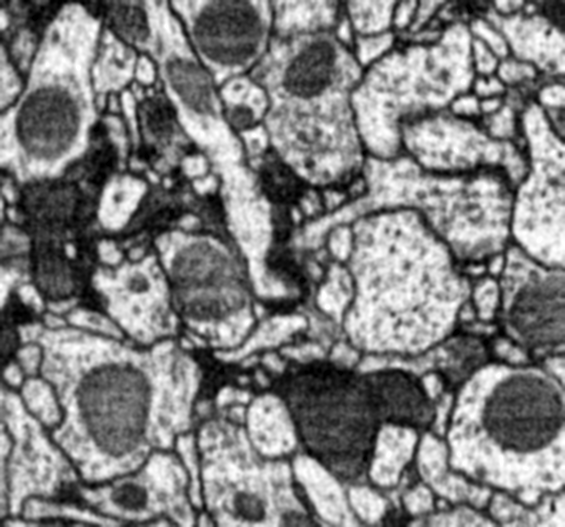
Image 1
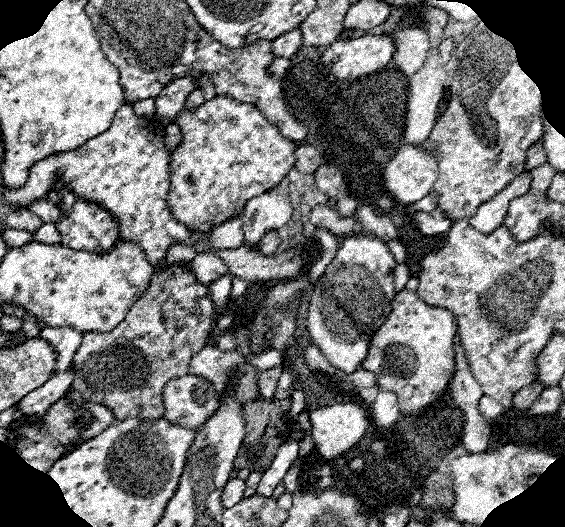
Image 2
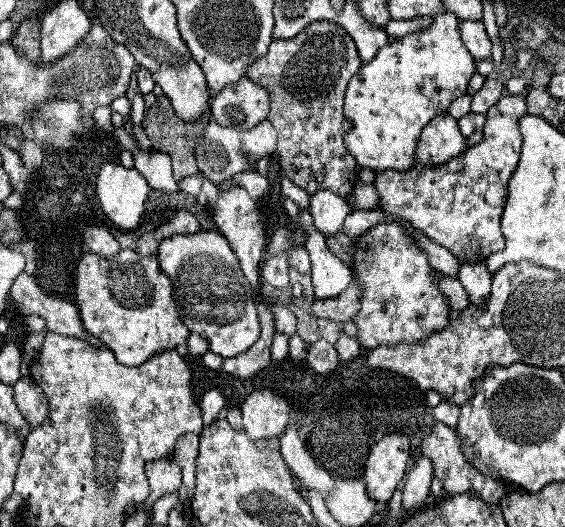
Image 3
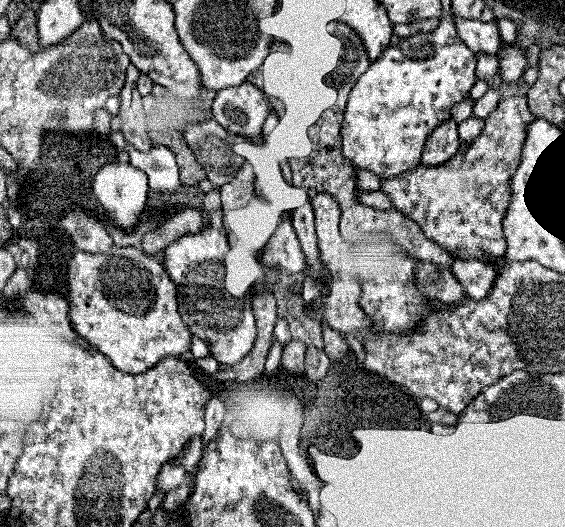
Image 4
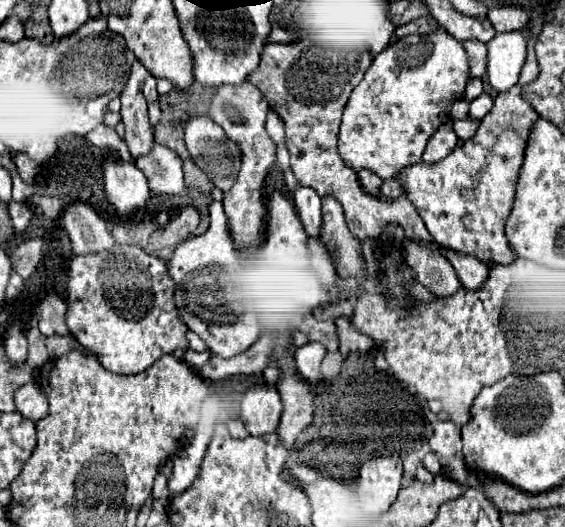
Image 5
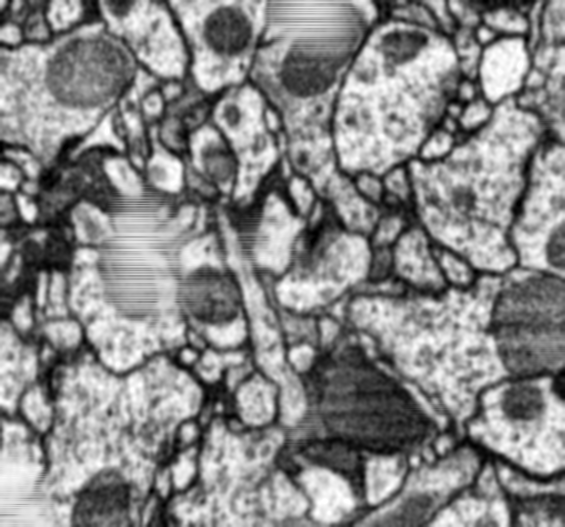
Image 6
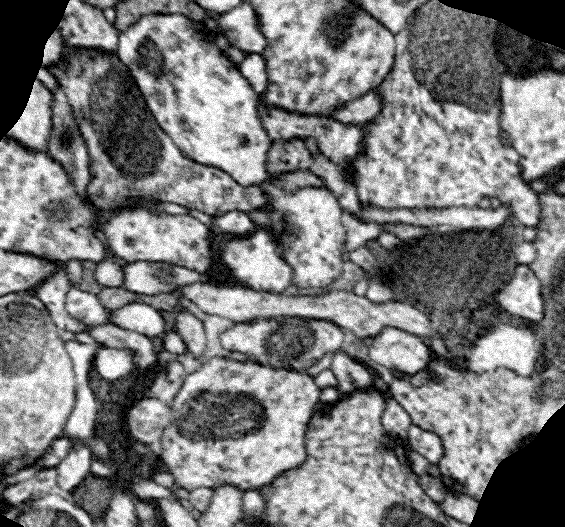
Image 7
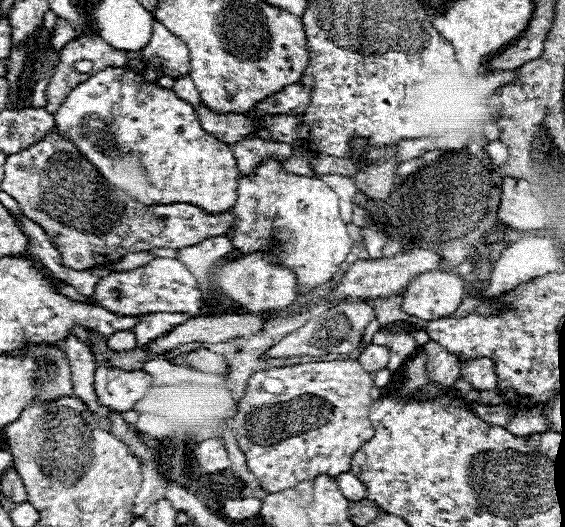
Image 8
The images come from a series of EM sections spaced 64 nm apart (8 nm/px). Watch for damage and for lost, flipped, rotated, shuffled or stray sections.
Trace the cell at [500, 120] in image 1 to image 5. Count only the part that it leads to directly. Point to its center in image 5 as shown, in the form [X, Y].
[465, 129]

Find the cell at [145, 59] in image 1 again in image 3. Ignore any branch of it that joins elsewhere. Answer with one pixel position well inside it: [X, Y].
[146, 83]

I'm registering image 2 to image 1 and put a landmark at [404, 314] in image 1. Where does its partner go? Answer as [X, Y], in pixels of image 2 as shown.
[238, 142]

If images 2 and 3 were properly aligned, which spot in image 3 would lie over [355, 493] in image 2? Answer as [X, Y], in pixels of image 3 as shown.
[62, 167]

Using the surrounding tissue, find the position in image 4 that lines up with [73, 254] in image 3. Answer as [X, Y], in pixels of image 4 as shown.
[68, 255]

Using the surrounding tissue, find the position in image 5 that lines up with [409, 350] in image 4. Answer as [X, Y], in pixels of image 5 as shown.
[420, 350]

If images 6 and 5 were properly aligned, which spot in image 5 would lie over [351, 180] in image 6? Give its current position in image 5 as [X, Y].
[354, 185]

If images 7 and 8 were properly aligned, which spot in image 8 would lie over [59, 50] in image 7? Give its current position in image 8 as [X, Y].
[0, 167]

